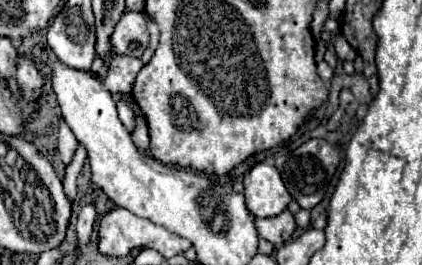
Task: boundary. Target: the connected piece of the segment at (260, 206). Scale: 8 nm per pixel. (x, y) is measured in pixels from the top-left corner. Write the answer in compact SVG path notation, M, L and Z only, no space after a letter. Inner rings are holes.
M258 163L244 177L246 207L254 217L276 217L292 201L274 165Z

